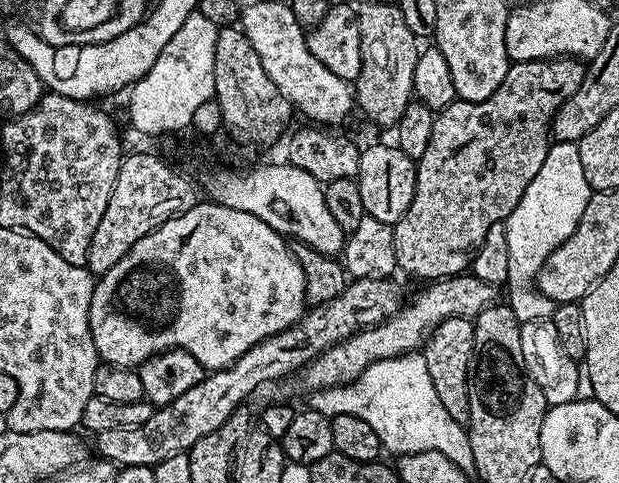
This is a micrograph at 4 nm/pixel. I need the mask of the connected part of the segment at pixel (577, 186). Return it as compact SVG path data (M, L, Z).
M575 141L549 144L538 175L534 175L530 187L526 187L522 199L518 199L518 207L514 207L504 222L506 240L510 243L510 275L506 289L512 292L506 301L521 323L551 318L554 303L534 287L536 277L552 252L574 235L574 227L578 227L578 219L582 219L582 211L586 211L586 203L593 192L582 172L579 144Z

